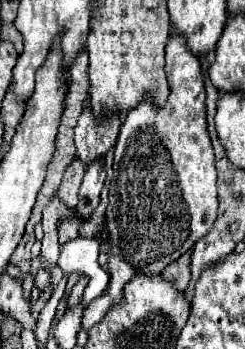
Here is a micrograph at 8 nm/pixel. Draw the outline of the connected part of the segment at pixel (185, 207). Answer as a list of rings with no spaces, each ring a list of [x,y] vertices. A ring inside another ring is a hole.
[[[172,32],[166,46],[166,76],[170,80],[170,96],[162,106],[152,104],[146,96],[134,106],[120,128],[116,148],[114,148],[114,176],[110,182],[110,202],[106,208],[106,228],[112,238],[110,250],[110,288],[106,294],[98,296],[90,308],[86,308],[82,316],[82,328],[88,330],[98,320],[102,320],[112,306],[122,296],[124,284],[136,274],[160,274],[170,262],[180,258],[186,250],[190,250],[214,224],[218,212],[218,198],[216,198],[216,158],[214,148],[208,134],[206,124],[206,90],[204,90],[204,76],[200,68],[198,56],[186,48],[186,40]]]

